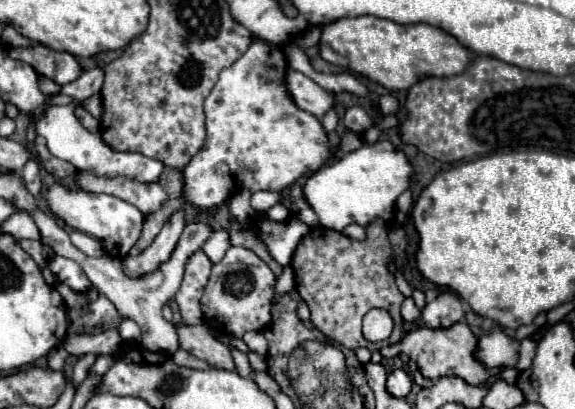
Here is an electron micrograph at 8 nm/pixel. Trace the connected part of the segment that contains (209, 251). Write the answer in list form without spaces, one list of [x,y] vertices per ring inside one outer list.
[[[218,229],[214,231],[214,235],[206,241],[206,245],[202,247],[202,251],[210,257],[212,263],[218,263],[222,259],[222,255],[226,253],[226,249],[230,247],[230,233],[226,229]]]

